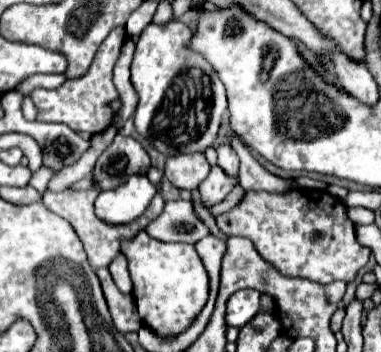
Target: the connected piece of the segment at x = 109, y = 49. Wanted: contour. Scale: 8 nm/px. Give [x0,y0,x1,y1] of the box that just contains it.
[31,28,125,134]

